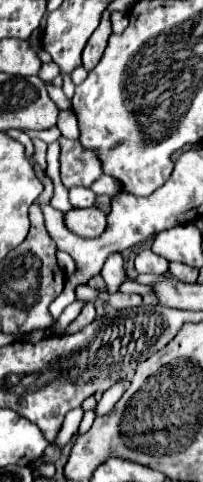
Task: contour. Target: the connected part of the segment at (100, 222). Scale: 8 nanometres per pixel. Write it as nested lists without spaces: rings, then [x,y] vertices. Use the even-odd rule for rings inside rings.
[[[88,207],[88,209],[72,209],[66,215],[66,225],[78,233],[80,237],[100,237],[108,229],[106,213],[100,207]]]

